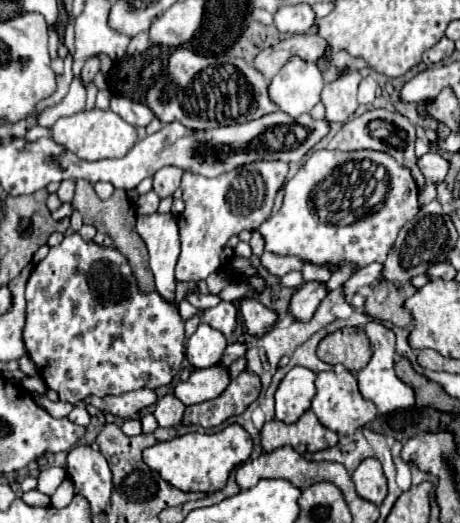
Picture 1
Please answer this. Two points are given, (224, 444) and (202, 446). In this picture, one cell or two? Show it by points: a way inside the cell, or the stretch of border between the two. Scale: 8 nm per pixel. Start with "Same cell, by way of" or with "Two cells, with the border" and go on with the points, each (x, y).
Same cell, by way of (209, 446)

